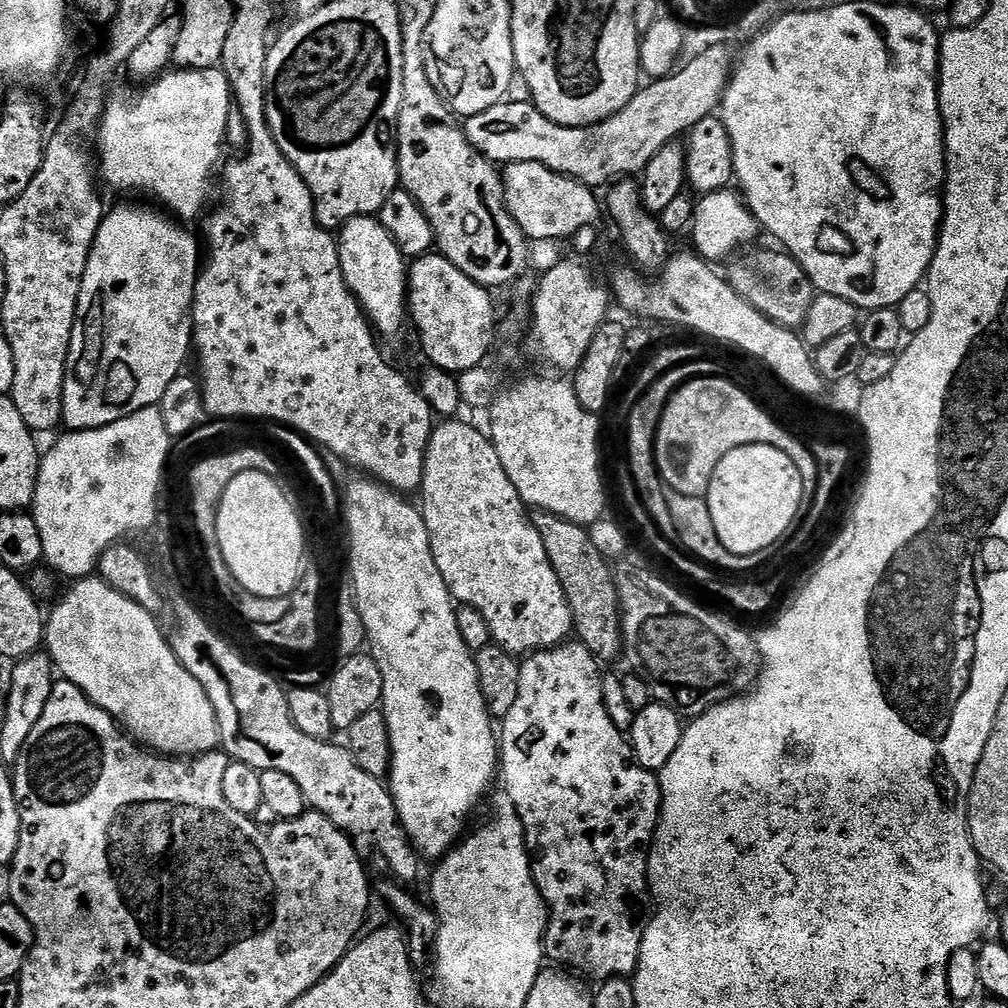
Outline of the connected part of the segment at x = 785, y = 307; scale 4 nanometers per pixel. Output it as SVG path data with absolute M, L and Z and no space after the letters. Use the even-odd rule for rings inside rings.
M759 248L731 257L726 279L743 300L754 306L754 310L783 328L799 329L810 314L818 293L794 257L783 250L771 252L768 248Z

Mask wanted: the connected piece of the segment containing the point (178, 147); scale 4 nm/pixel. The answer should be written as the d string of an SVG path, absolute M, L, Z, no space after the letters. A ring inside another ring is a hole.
M219 67L169 70L145 88L148 89L137 96L116 96L113 100L111 97L105 103L98 129L99 175L103 183L105 180L120 192L148 191L157 205L165 204L160 206L181 221L196 220L204 212L204 203L212 196L212 175L220 159L221 164L225 159L228 119L234 116L234 93L227 71Z

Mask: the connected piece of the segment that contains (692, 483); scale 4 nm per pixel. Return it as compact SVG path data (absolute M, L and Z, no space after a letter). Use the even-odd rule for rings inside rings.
M706 376L699 380L692 380L689 384L683 384L670 398L666 406L666 414L662 414L662 422L656 439L656 465L660 471L660 477L671 491L683 496L707 497L708 487L714 478L714 470L718 470L718 464L730 450L738 450L738 446L750 446L753 444L751 435L742 431L740 425L740 412L728 412L728 399L726 390L730 390L733 381L720 376Z

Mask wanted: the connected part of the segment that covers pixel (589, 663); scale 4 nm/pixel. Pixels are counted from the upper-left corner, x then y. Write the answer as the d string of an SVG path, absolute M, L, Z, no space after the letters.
M565 642L559 644L557 648L544 648L540 652L534 652L523 657L520 666L520 677L518 678L518 702L514 702L514 707L510 709L510 714L506 714L502 718L504 724L504 732L499 733L498 743L500 746L500 763L502 765L502 784L504 780L503 791L510 798L510 802L514 802L518 818L524 824L524 836L528 839L528 846L530 855L532 857L532 877L538 886L538 890L544 899L544 905L548 907L548 915L550 917L548 922L548 931L546 933L547 939L551 941L547 945L546 952L549 957L552 956L557 965L563 966L565 969L571 970L573 973L579 974L581 972L584 976L589 976L595 982L603 982L605 980L615 980L617 978L628 978L635 973L637 966L640 964L640 951L642 950L642 942L644 941L644 929L646 927L646 917L650 912L650 885L648 882L648 857L652 855L652 845L656 838L656 827L660 825L660 782L657 773L647 772L642 765L636 762L635 756L632 754L632 745L629 737L625 733L618 730L618 726L614 726L614 722L610 718L610 714L606 710L606 702L604 701L604 676L602 671L601 661L591 650L579 642Z

